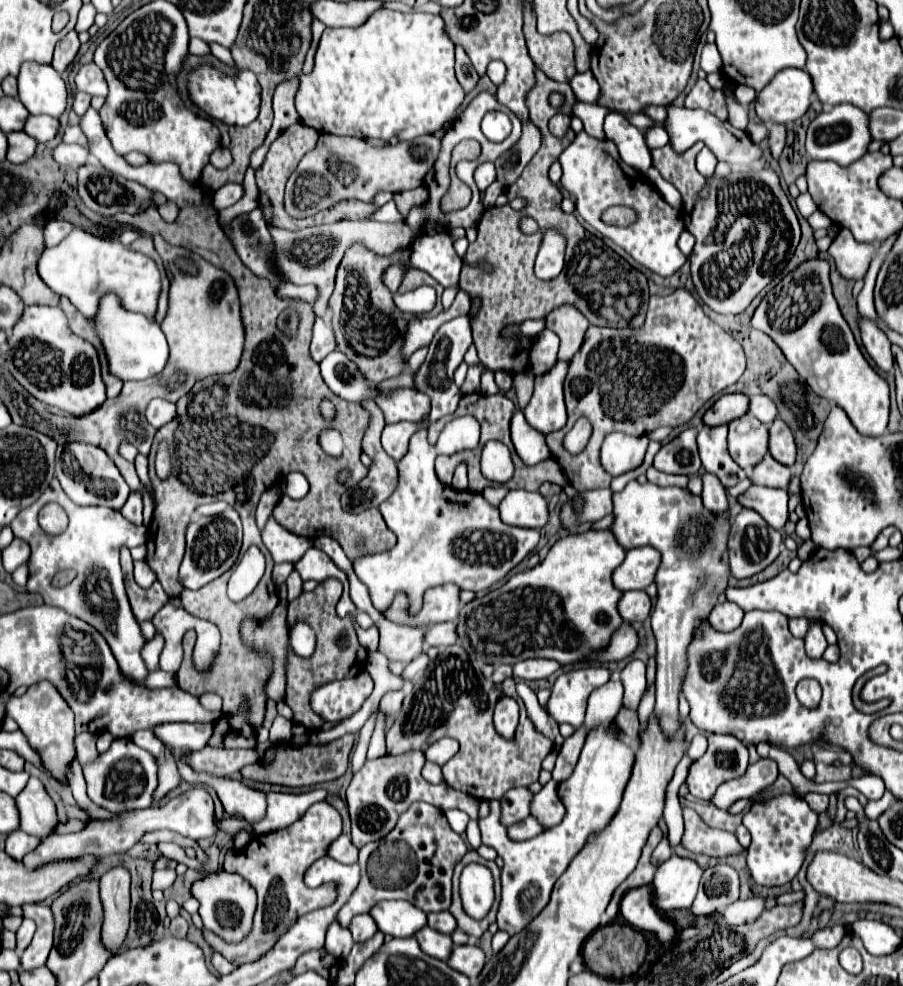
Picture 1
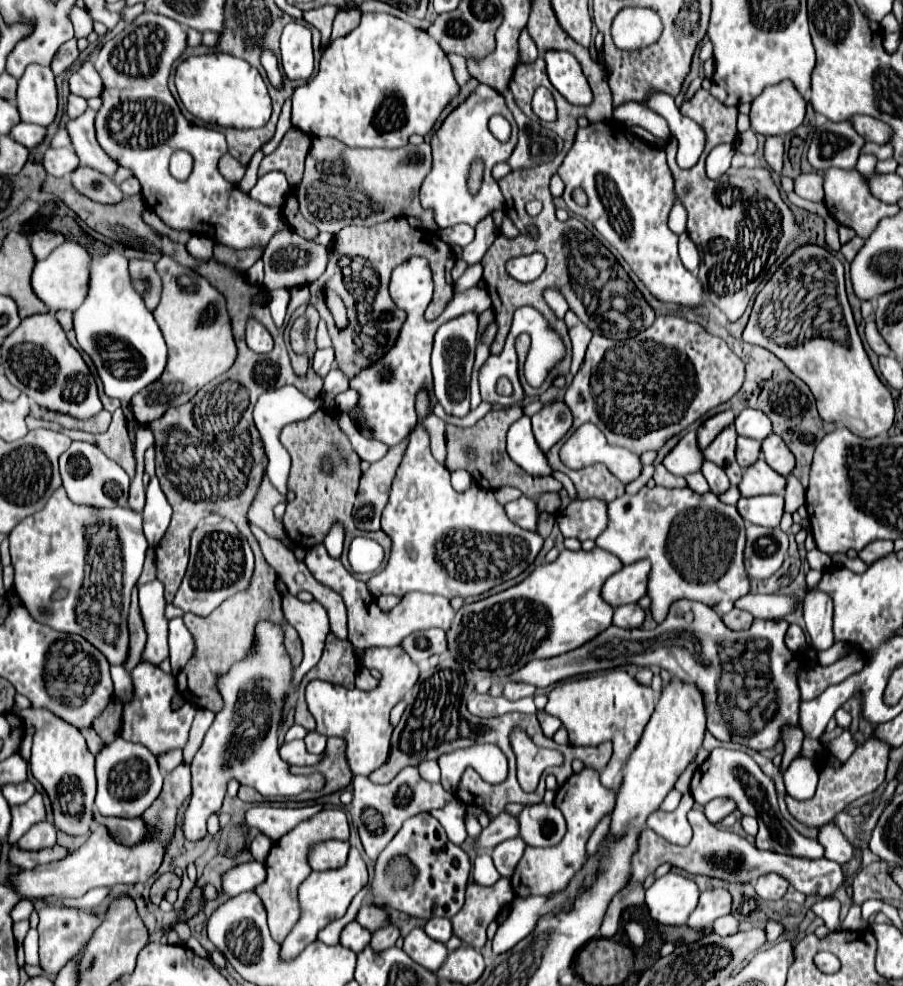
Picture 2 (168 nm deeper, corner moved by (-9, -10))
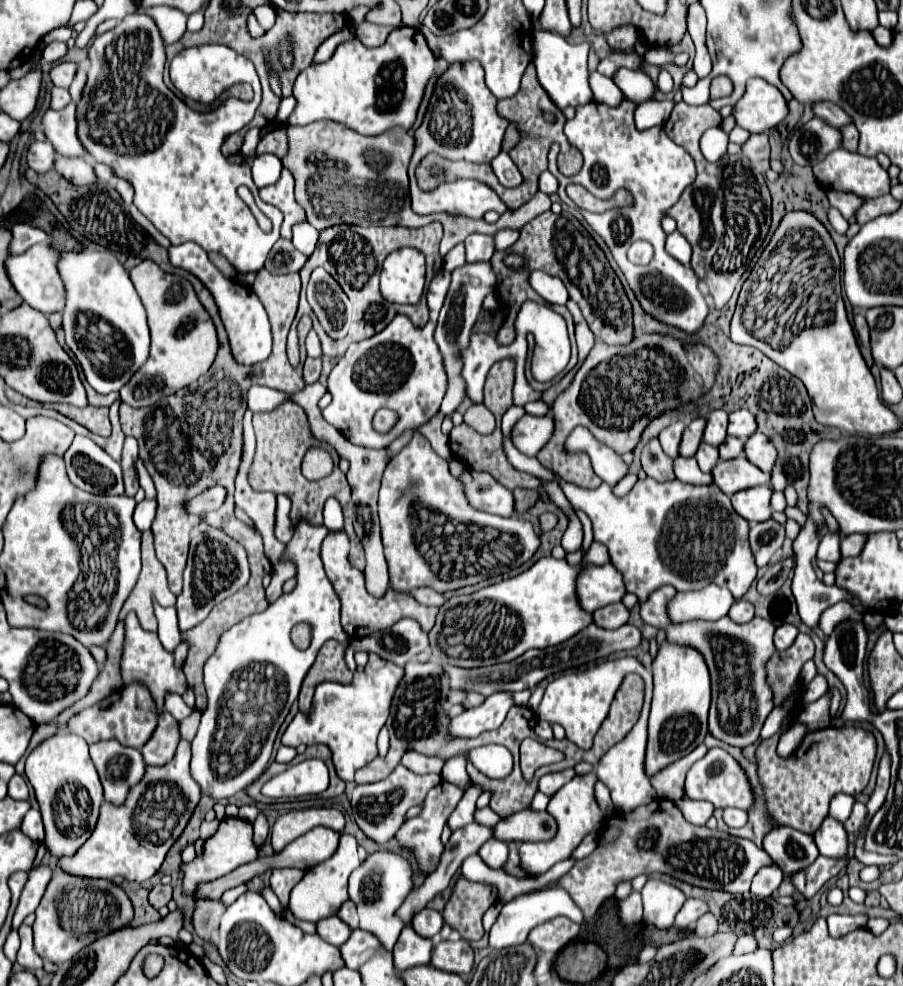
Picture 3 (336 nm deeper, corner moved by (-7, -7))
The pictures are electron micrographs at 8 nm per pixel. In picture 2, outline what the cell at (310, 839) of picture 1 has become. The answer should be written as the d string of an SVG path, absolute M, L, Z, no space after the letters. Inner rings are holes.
M333 808L333 810L317 812L313 818L305 820L299 826L295 826L293 830L289 830L289 834L285 834L285 838L279 838L267 856L267 862L265 862L267 880L255 892L261 896L261 900L265 904L271 936L279 944L285 940L285 936L291 932L293 924L299 920L297 888L311 874L311 868L307 864L307 850L311 844L317 844L317 842L323 842L329 838L337 838L337 840L349 838L349 824L347 824L347 816L343 810Z

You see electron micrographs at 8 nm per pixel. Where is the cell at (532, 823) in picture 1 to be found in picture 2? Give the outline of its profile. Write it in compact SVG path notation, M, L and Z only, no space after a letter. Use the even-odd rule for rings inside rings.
M511 838L509 842L501 842L493 848L493 862L495 862L495 868L501 876L505 878L511 878L513 876L513 870L517 866L517 862L521 860L523 856L523 850L525 850L525 842L521 838Z

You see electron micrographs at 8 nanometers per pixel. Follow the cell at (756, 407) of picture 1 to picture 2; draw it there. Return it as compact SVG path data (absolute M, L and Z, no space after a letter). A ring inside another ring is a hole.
M743 410L737 414L735 428L739 436L747 436L759 442L771 434L771 422L761 410Z

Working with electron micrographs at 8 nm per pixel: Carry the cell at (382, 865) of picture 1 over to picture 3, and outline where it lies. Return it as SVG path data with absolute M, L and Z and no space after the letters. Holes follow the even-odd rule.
M441 781L437 787L433 787L429 791L429 795L427 795L427 799L423 803L421 815L407 819L401 825L401 829L397 831L397 835L395 835L399 849L407 849L407 851L411 851L415 855L419 871L423 875L429 875L429 873L433 873L439 867L441 855L445 851L445 845L441 843L441 831L443 831L443 825L447 823L451 811L457 807L457 803L459 803L461 797L463 797L463 789L459 789L459 787L451 785L451 783L443 783Z

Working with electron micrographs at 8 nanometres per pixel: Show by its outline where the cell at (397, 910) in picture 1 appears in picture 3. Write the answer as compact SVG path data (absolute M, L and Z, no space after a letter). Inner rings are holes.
M351 901L343 903L343 907L339 909L339 917L347 925L351 925L351 929L357 929L357 907L355 907L355 903L351 903Z

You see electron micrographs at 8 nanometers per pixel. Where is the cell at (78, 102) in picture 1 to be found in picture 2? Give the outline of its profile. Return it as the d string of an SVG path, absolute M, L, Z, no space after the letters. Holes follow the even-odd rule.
M69 94L69 100L67 100L67 116L69 116L69 118L81 116L81 112L85 112L85 108L87 108L85 98L75 96L75 94Z

